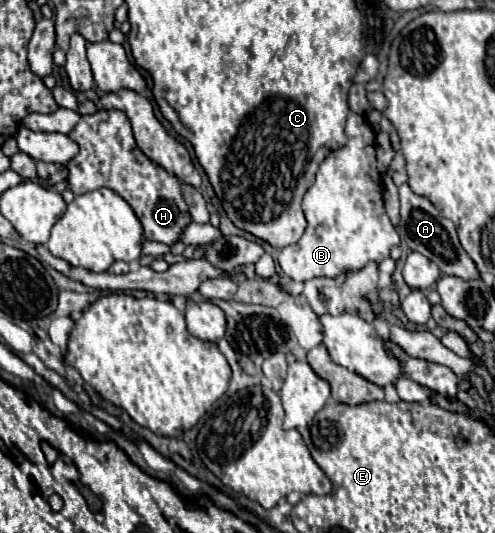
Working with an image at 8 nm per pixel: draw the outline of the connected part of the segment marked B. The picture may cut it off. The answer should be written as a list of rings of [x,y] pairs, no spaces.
[[[349,113],[347,125],[347,145],[333,151],[331,155],[325,157],[317,171],[315,183],[309,187],[309,191],[303,197],[303,211],[307,225],[303,237],[289,247],[279,249],[277,261],[287,277],[291,277],[295,283],[305,283],[313,277],[339,277],[349,271],[359,271],[365,267],[369,261],[375,261],[377,265],[389,257],[391,247],[397,247],[401,243],[397,229],[389,221],[389,215],[385,211],[385,201],[383,201],[383,191],[381,191],[381,175],[377,169],[377,157],[375,157],[375,131],[367,121],[357,115]]]

